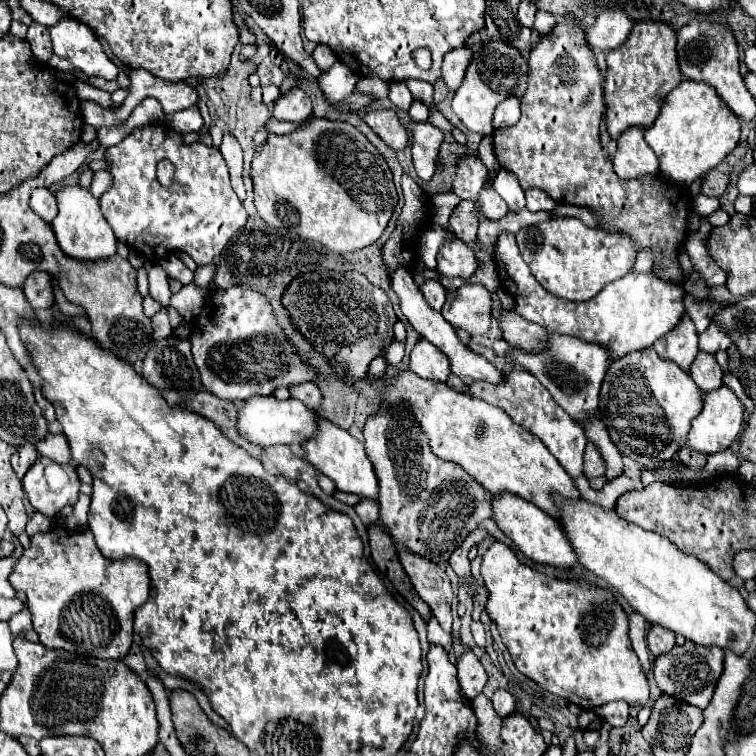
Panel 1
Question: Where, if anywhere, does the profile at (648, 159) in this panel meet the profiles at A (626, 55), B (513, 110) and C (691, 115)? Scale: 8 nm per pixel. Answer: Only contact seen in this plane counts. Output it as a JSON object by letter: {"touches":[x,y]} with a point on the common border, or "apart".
{"A":{"touches":[629,127]},"B":"apart","C":{"touches":[652,150]}}

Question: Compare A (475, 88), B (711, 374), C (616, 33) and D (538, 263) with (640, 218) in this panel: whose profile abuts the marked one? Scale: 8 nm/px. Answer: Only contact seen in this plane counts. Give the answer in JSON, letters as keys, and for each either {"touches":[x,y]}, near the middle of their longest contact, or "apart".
{"A":{"touches":[527,80]},"B":"apart","C":{"touches":[586,42]},"D":{"touches":[620,233]}}

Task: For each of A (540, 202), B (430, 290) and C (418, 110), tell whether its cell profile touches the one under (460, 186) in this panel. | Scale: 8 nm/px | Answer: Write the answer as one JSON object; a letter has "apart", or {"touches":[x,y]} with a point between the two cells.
{"A":"apart","B":"apart","C":"apart"}

